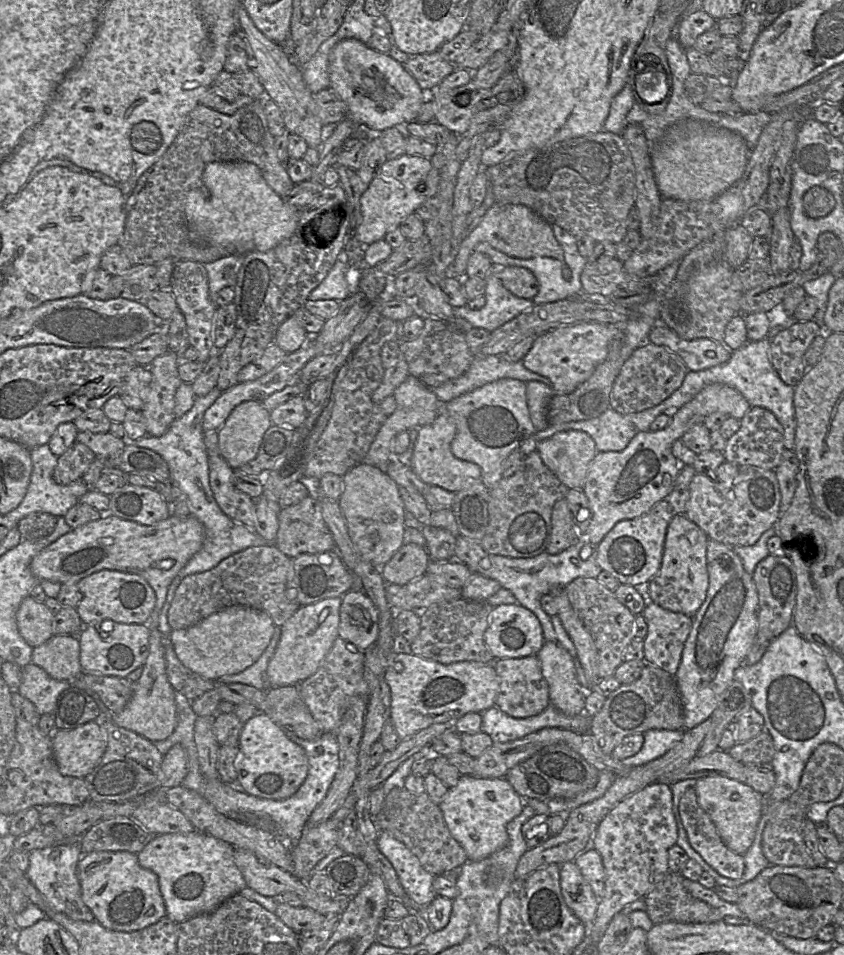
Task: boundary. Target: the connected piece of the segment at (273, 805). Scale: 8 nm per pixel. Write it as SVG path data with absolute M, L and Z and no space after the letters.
M175 691L175 704L177 710L177 725L173 733L166 739L153 742L159 752L164 756L174 745L181 745L186 753L187 773L182 786L201 794L215 809L225 816L246 823L254 823L260 828L270 827L271 830L293 848L301 837L311 813L324 800L334 780L339 767L339 744L334 732L323 732L315 740L306 740L296 736L292 731L286 730L287 737L300 745L308 757L308 773L299 789L290 797L283 800L266 799L245 793L239 786L233 788L223 783L219 778L205 779L200 771L197 748L194 740L194 727L197 715L191 708L182 691Z

